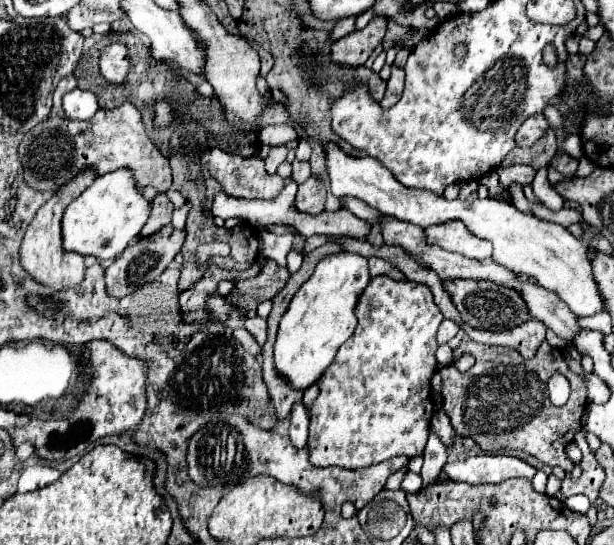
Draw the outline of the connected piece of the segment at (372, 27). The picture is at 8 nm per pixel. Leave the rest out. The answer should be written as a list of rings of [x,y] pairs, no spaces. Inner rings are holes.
[[[374,16],[370,24],[362,30],[354,30],[348,36],[332,44],[332,60],[344,66],[360,66],[368,60],[372,50],[382,42],[386,34],[388,20],[384,16]]]

